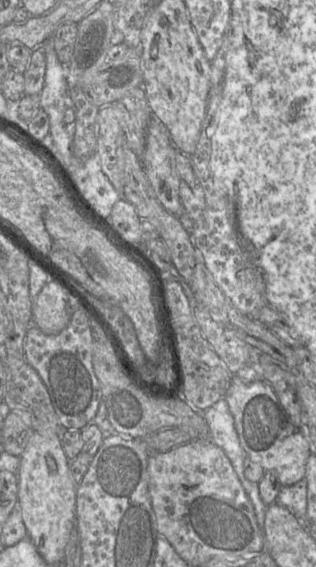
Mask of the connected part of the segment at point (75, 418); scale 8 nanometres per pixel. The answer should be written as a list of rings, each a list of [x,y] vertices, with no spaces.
[[[70,295],[69,301],[71,319],[59,333],[48,335],[34,324],[30,325],[24,340],[24,357],[45,384],[60,425],[64,429],[81,430],[93,423],[102,393],[92,366],[89,314],[73,296]]]

